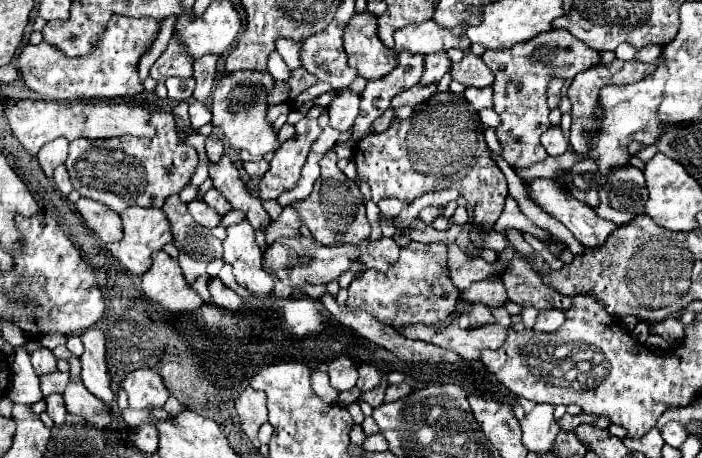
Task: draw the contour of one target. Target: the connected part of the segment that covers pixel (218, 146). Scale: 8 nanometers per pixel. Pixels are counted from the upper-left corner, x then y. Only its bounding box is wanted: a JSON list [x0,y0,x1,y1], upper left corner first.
[205,138,225,162]

